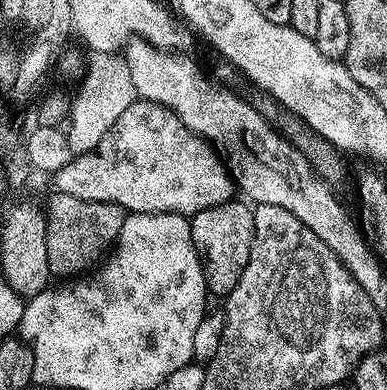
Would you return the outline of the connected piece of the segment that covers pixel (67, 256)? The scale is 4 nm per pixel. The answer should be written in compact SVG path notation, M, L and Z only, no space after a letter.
M55 192L53 196L46 209L48 267L55 278L70 279L85 274L89 265L97 266L107 256L122 230L124 210L114 203L76 199L67 193Z

